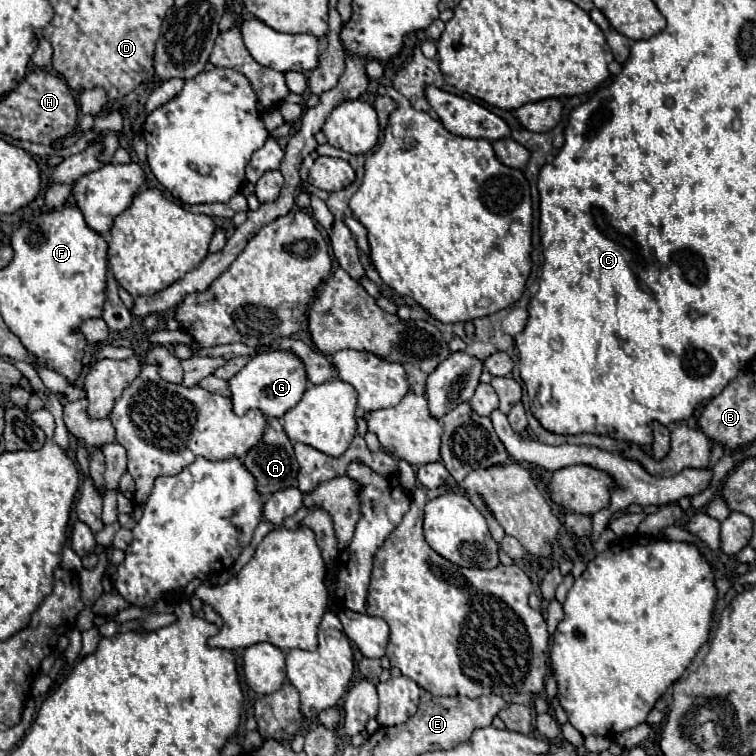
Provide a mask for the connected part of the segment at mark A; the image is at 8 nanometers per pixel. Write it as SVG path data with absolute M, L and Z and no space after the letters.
M270 419L266 423L266 429L264 429L260 443L254 445L246 453L246 457L242 459L242 465L254 475L256 491L262 497L268 497L268 495L282 491L282 489L288 489L288 487L298 487L298 479L296 479L298 463L296 463L296 457L294 457L294 451L292 451L292 441L286 437L278 419Z

